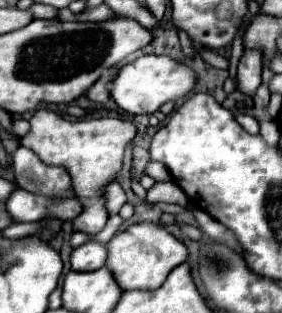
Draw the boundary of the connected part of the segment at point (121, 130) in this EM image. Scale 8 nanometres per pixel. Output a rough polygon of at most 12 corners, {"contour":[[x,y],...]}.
{"contour":[[37,109],[21,145],[67,167],[83,211],[73,229],[107,223],[103,187],[137,129],[123,119],[67,121]]}

